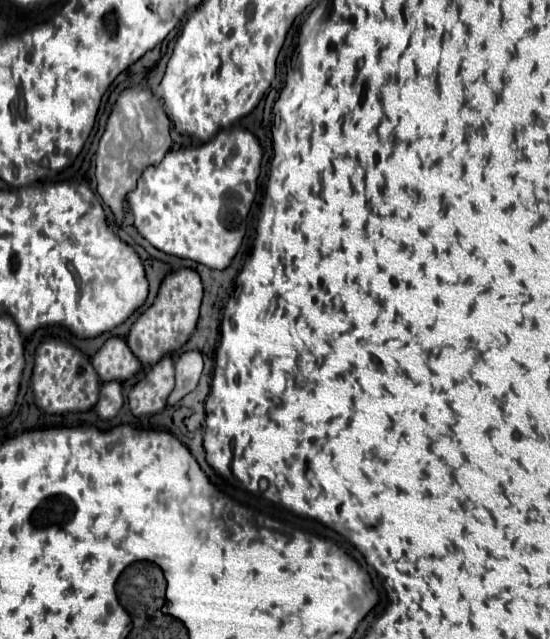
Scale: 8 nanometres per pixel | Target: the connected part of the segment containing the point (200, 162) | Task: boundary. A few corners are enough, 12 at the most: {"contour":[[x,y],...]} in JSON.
{"contour":[[241,128],[167,152],[129,194],[153,248],[225,270],[261,156]]}

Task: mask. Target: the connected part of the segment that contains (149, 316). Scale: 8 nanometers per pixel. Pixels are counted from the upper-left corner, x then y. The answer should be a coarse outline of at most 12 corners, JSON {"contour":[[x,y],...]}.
{"contour":[[181,268],[127,336],[143,366],[191,338],[203,284]]}

